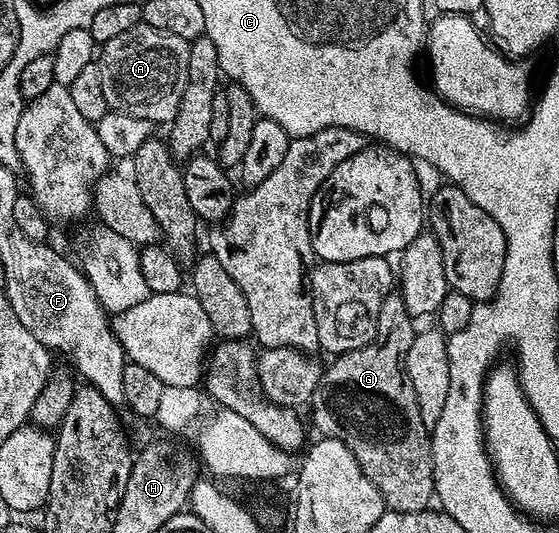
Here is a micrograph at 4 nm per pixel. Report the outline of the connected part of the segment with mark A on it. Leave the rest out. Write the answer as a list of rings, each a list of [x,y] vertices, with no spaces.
[[[143,22],[138,23],[135,29],[127,29],[127,33],[100,44],[96,64],[103,81],[103,101],[107,101],[110,111],[143,117],[154,125],[172,124],[175,113],[179,113],[179,101],[183,101],[183,89],[187,89],[189,45],[190,40],[171,37],[171,33],[159,33],[159,29],[151,29],[151,25]]]

